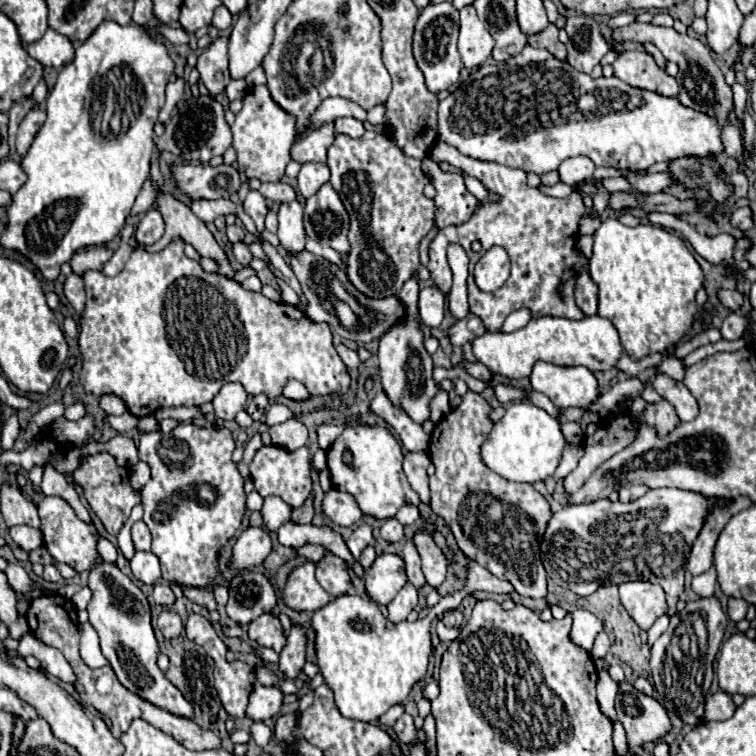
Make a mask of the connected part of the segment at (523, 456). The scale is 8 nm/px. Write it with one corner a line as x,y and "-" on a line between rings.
516,401
508,405
504,417
494,423
480,453
482,453
482,461
504,479
534,483
554,473
554,469
560,463
564,445
566,441
560,431
560,423
554,417
550,417
544,409
532,403

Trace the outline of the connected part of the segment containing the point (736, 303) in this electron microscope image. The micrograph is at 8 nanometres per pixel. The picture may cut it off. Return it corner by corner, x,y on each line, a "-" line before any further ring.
720,289
720,291
718,291
718,301
720,301
724,307
728,307
728,309
738,311
738,309
740,309
740,305
742,305
742,301
744,301
744,297
742,297
742,293
740,293
740,291

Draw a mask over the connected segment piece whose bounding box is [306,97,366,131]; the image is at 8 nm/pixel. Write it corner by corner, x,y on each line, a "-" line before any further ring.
328,97
328,99
324,99
324,101
316,107
316,111
310,115
308,125
306,125
306,131
318,129
318,127
322,127
322,125
326,125
326,123
332,123
332,121
336,121
338,117
354,117
354,119
358,119
358,121
366,121
366,111
364,111
360,105
356,105
356,103
348,101
348,99

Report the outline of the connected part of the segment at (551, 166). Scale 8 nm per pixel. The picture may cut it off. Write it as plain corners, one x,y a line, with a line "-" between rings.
548,59
548,61
542,61
542,63
530,63
530,65
524,65
524,67
518,67
518,65
516,67
508,67
504,63
494,63
494,65
478,67
474,73
470,73
470,77
456,91
452,91
446,99
440,101
440,107
438,107
438,133
440,133
440,137
438,137
440,141
456,147
462,155
468,155
468,157
474,157
474,159
480,159
480,161
494,161
494,163
500,163
500,165
506,165
506,167
512,167
512,169
522,169
526,173
536,173
536,175
554,171
554,169
558,169
558,165
564,159
578,157
578,155
590,157
596,167
648,169
656,161
674,161
674,159
688,157
688,155
694,155
694,157
722,155
722,151
724,151
724,145
722,145
722,139
720,139
722,127
718,125
716,119
684,107
678,99
664,97
664,95
658,95
658,93
652,93
652,91
634,89
634,87
626,85
624,81
620,81
618,77
592,79
590,75
580,73
580,71
572,69
572,65
568,65
564,61
558,61
558,59

